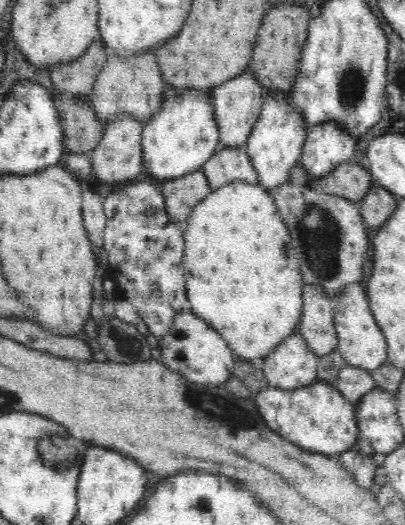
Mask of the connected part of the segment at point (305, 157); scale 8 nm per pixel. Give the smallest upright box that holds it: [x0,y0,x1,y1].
[300,124,357,182]

